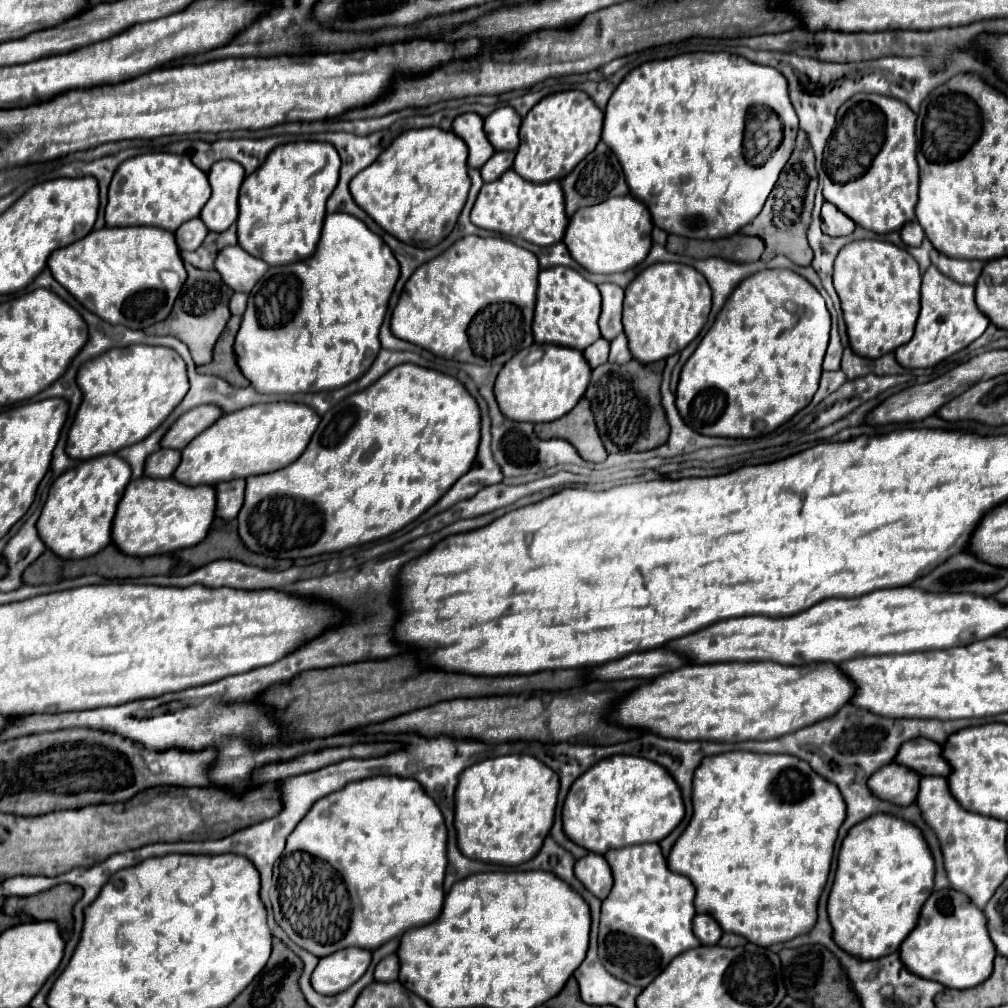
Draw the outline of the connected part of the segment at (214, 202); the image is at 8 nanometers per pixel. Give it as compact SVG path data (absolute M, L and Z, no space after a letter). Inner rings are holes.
M219 160L211 166L209 184L213 194L201 210L201 218L205 214L207 230L223 232L237 220L237 196L243 178L243 166L235 160Z

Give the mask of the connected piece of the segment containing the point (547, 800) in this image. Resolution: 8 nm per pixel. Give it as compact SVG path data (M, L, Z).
M529 754L487 758L459 776L455 790L457 848L471 860L517 866L531 860L553 826L559 776Z

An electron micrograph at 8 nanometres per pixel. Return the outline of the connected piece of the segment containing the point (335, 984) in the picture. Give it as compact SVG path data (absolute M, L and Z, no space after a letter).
M345 948L319 960L311 976L311 986L319 994L339 994L353 986L369 968L371 952L365 948Z

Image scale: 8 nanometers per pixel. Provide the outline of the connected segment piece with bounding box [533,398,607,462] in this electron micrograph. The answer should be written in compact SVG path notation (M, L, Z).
M581 398L579 404L563 418L547 424L535 424L533 430L535 434L571 434L571 436L539 436L539 438L541 440L563 438L575 446L579 456L589 456L589 458L583 458L587 462L603 462L607 458L607 452L603 448L603 442L599 440L587 398Z

